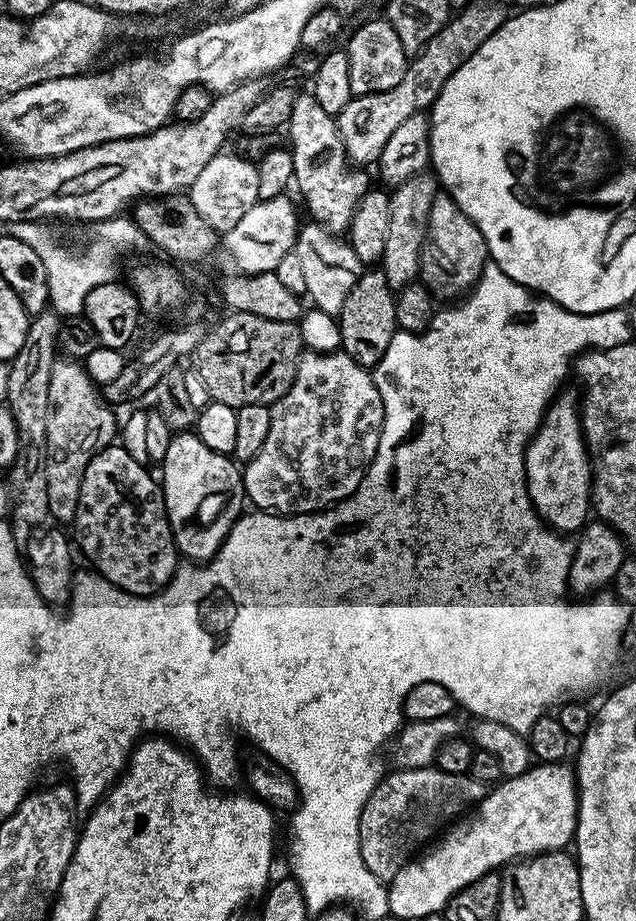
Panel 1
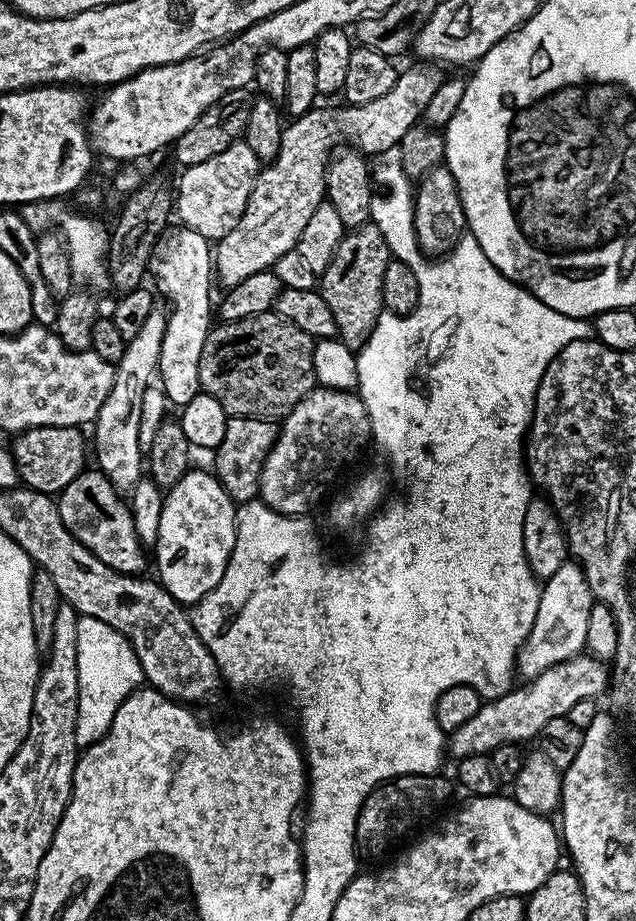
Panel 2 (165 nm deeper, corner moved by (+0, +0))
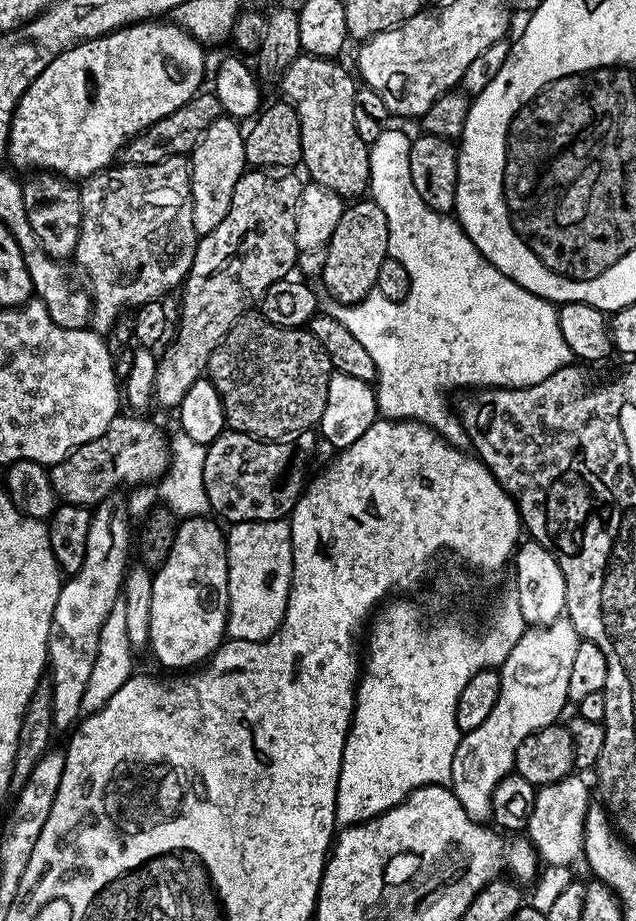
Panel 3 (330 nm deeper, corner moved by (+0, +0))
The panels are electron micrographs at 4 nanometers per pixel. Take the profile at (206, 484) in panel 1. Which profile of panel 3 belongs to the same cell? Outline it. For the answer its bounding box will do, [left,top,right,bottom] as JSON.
[150,515,228,670]

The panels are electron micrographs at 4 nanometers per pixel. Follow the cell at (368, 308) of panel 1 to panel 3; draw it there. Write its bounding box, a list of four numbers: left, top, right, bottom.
[322,198,390,304]

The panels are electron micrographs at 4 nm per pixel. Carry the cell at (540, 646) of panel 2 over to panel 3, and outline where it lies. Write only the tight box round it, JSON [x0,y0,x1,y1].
[452,618,580,822]

